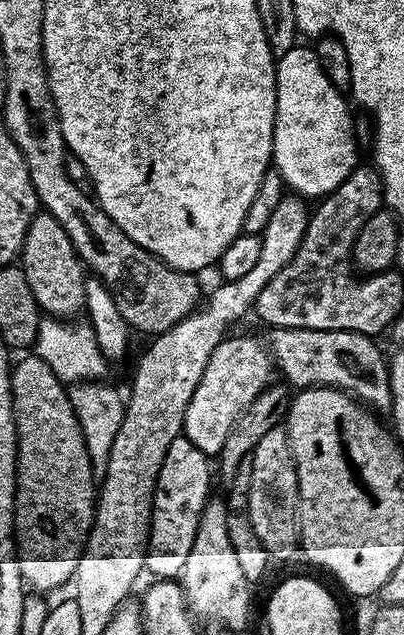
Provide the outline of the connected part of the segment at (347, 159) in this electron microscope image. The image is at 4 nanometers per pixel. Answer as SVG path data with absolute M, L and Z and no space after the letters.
M297 45L289 49L289 53L278 56L275 65L275 132L271 153L274 170L294 194L300 197L329 195L337 189L337 185L347 180L349 173L355 171L355 158L359 151L355 148L355 127L351 124L351 111L346 102L344 92L331 84L310 46Z

